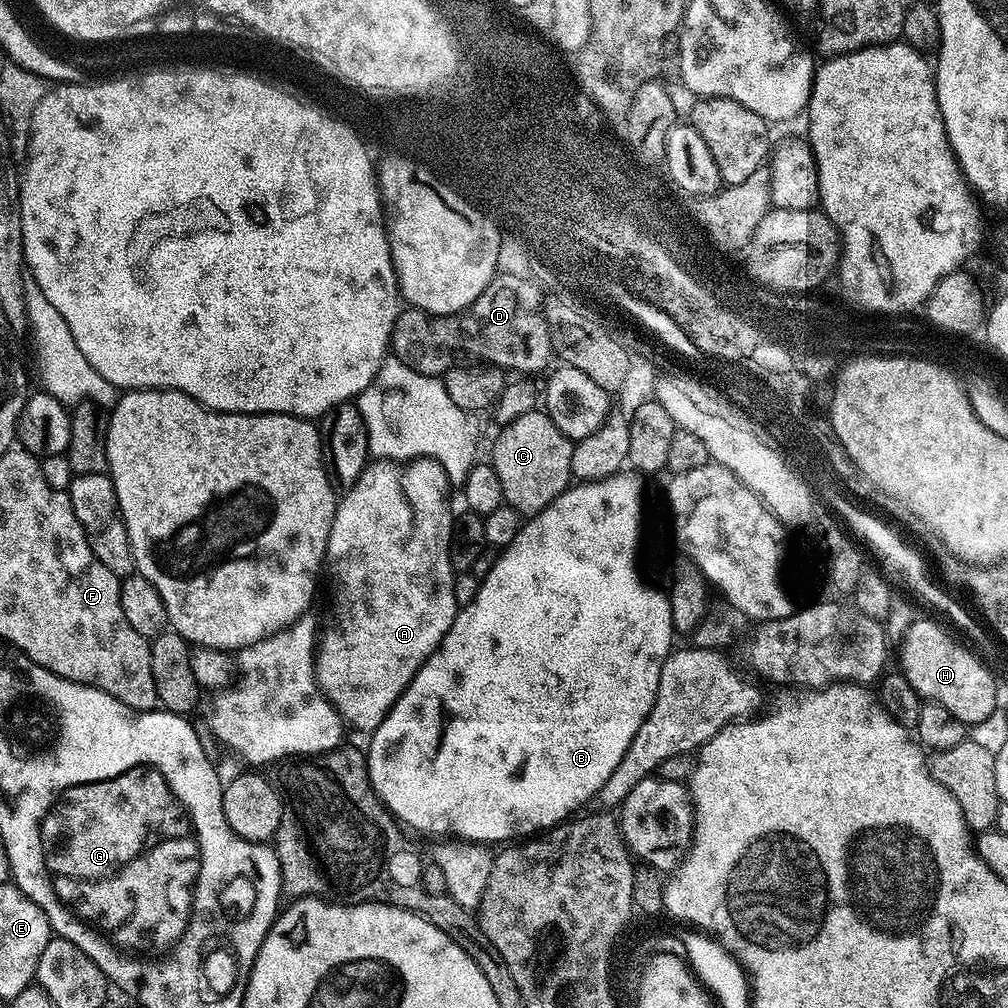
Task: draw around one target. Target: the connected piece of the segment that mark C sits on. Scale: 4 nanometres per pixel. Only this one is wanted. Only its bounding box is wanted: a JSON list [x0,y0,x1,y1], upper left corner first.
[490,410,573,518]

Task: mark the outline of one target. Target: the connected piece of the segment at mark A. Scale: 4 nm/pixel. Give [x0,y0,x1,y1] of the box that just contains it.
[316,459,458,734]

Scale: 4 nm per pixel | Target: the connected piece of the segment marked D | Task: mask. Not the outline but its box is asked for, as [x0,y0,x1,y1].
[391,272,554,378]

